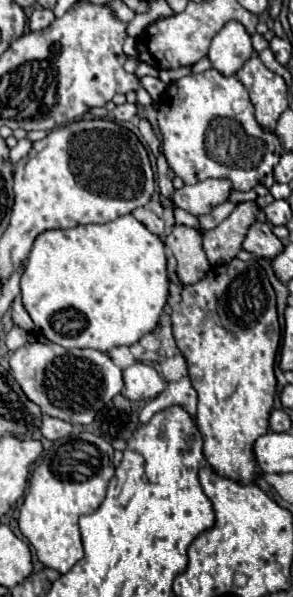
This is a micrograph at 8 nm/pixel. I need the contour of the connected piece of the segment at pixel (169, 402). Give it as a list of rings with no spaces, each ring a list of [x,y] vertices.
[[[186,374],[178,382],[168,382],[166,390],[142,408],[140,422],[150,420],[162,408],[168,408],[168,406],[174,406],[174,404],[182,404],[190,412],[190,416],[194,418],[196,416],[196,402],[198,402],[198,394],[196,394],[196,390],[190,382],[190,376]]]

